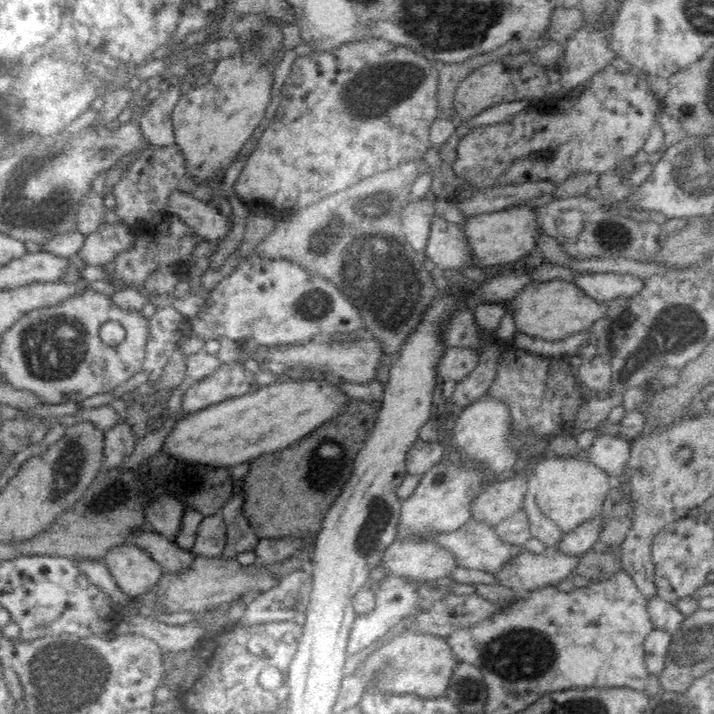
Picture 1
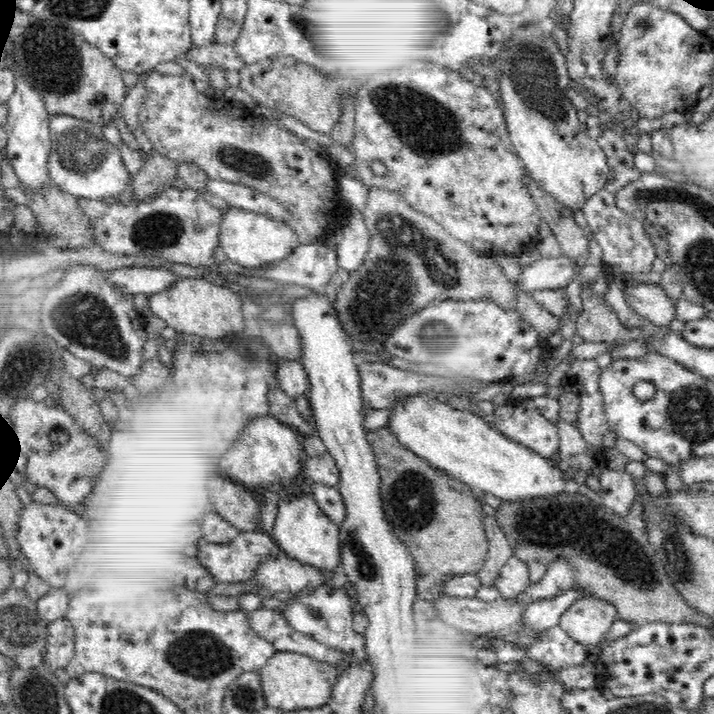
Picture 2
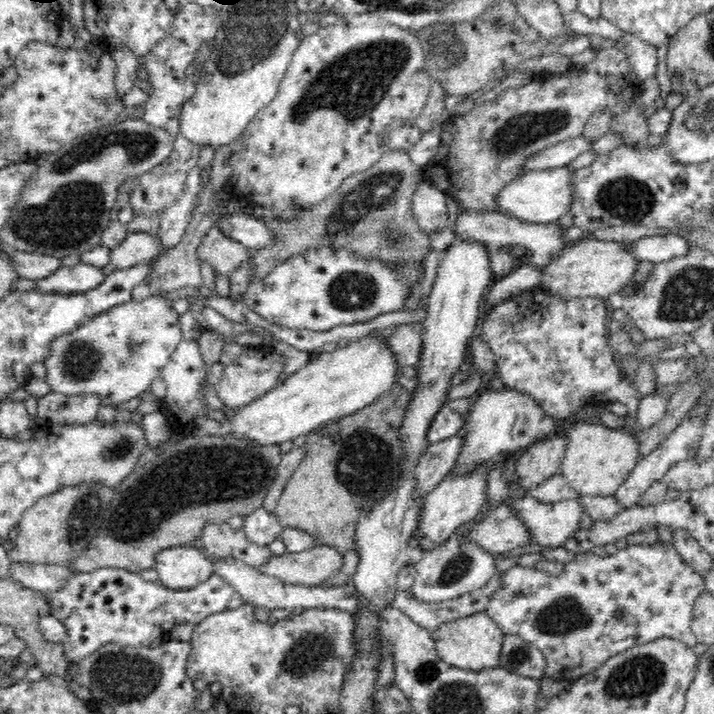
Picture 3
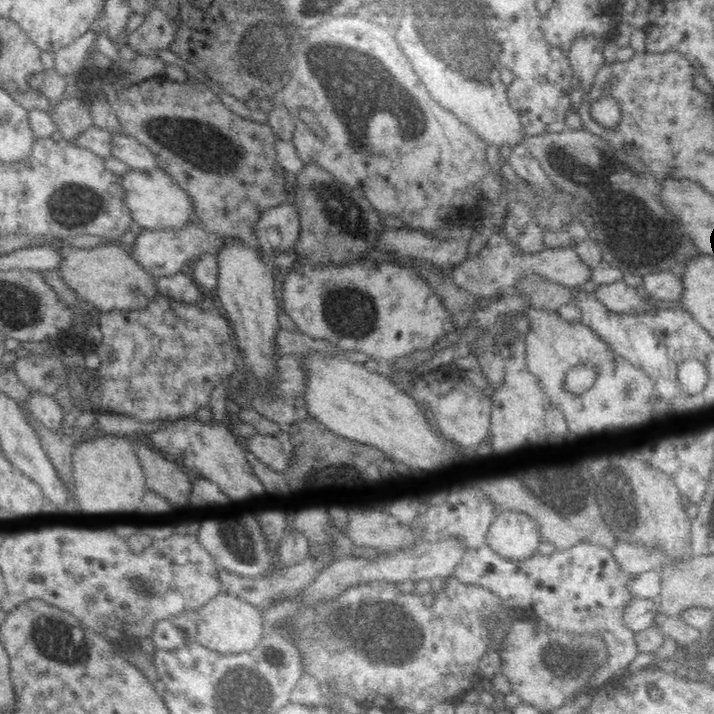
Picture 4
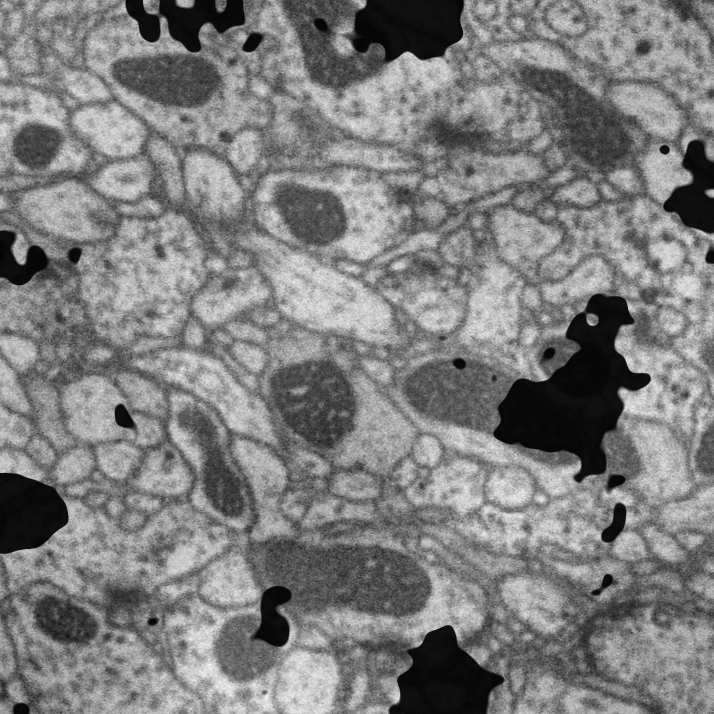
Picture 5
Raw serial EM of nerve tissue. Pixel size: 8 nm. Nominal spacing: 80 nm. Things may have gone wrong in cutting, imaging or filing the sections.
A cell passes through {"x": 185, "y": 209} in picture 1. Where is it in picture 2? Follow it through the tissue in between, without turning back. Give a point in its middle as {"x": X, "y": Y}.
{"x": 551, "y": 274}

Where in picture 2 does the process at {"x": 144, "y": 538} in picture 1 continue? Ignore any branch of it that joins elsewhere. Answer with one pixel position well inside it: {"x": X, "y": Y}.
{"x": 540, "y": 616}

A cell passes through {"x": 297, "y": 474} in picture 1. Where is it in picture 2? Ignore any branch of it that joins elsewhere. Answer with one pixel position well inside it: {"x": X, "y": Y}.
{"x": 436, "y": 517}

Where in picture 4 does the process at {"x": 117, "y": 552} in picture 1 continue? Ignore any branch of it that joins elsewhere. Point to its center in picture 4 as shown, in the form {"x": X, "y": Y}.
{"x": 514, "y": 536}

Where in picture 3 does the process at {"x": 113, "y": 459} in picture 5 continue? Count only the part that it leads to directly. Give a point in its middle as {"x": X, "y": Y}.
{"x": 550, "y": 526}

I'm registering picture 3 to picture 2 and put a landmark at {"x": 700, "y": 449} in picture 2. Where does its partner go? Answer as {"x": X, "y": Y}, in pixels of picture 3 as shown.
{"x": 71, "y": 393}

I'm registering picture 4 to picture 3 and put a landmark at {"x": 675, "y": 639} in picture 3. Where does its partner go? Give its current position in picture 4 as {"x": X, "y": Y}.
{"x": 24, "y": 602}

